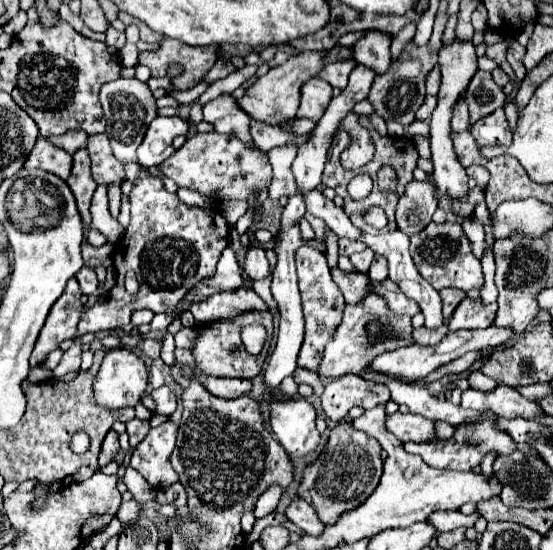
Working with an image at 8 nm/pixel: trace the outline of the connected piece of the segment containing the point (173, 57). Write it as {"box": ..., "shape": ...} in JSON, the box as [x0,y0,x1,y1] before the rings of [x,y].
{"box":[131,19,217,89],"shape":[[[131,19],[133,25],[141,31],[141,41],[161,41],[161,49],[157,51],[157,57],[141,57],[141,63],[151,69],[153,77],[165,77],[167,69],[171,65],[179,65],[183,73],[179,77],[173,77],[171,83],[175,89],[191,89],[201,81],[201,77],[213,67],[217,61],[217,45],[209,47],[191,47],[175,39],[167,39],[153,29],[149,29],[139,19]]]}

